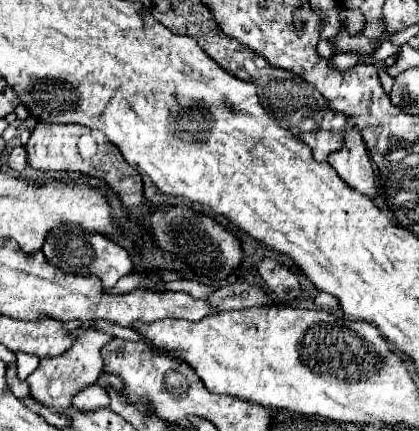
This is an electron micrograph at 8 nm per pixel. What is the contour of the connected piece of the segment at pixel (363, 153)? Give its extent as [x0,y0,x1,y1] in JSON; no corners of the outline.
[328,130,376,198]

